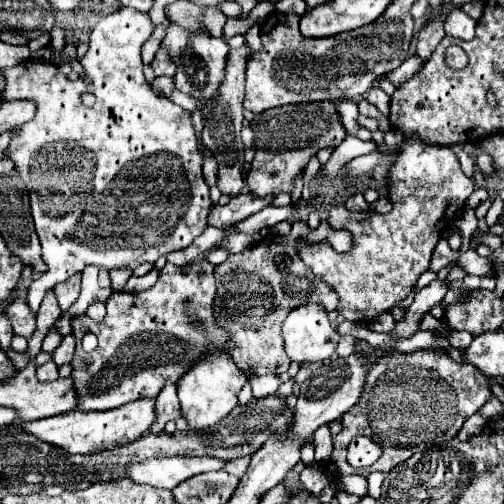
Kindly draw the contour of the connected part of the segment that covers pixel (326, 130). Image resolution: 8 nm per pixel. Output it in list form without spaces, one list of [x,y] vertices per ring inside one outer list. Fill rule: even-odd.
[[[313,101],[305,105],[283,105],[259,113],[251,121],[255,133],[255,159],[245,175],[247,187],[257,197],[293,193],[293,185],[303,167],[313,159],[323,147],[337,147],[347,131],[341,123],[335,101]]]

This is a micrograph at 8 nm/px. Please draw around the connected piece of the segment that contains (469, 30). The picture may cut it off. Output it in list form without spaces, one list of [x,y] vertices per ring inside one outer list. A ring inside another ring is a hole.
[[[455,9],[447,15],[447,21],[445,21],[445,33],[447,35],[453,35],[453,37],[459,37],[463,41],[471,41],[473,35],[475,35],[475,21],[465,15],[461,9]]]

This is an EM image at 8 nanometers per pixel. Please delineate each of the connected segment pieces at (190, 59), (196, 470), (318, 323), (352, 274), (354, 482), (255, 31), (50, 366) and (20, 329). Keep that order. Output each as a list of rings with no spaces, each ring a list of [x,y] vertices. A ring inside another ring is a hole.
[[[169,17],[163,21],[163,27],[167,29],[167,35],[165,35],[161,47],[173,51],[171,57],[175,57],[175,63],[177,63],[175,87],[183,93],[191,93],[199,101],[213,97],[219,83],[223,81],[223,67],[225,67],[225,57],[227,57],[229,45],[223,39],[209,37],[209,33],[185,33],[181,29],[181,25],[173,25],[173,21],[169,21]]]
[[[169,457],[169,459],[147,459],[143,463],[127,465],[127,477],[139,485],[151,485],[159,489],[173,489],[185,479],[205,473],[225,469],[227,461],[217,461],[215,457]]]
[[[317,303],[295,307],[283,323],[285,353],[295,363],[317,363],[331,357],[337,339],[327,311]]]
[[[403,141],[403,145],[399,147],[397,161],[389,171],[389,179],[391,179],[391,203],[393,203],[391,213],[387,215],[353,213],[353,211],[347,211],[345,207],[333,207],[329,211],[327,223],[331,225],[331,229],[347,229],[353,235],[355,243],[349,253],[337,253],[329,245],[329,241],[321,241],[319,245],[311,245],[311,247],[301,247],[301,259],[305,261],[305,265],[309,265],[311,271],[317,277],[321,277],[325,283],[329,283],[341,297],[338,310],[346,318],[350,318],[350,306],[362,306],[367,297],[369,301],[377,302],[372,302],[368,310],[358,312],[360,320],[371,320],[389,311],[393,305],[399,305],[401,301],[405,301],[407,293],[411,291],[411,285],[415,285],[419,275],[429,269],[433,249],[443,235],[445,223],[449,225],[451,213],[455,213],[455,209],[459,209],[475,189],[475,183],[461,171],[459,161],[449,147],[421,145],[415,141]]]
[[[349,475],[345,479],[339,479],[337,489],[345,489],[347,493],[363,497],[363,495],[367,495],[367,479],[359,477],[359,475]]]
[[[257,21],[257,23],[253,23],[249,29],[247,29],[247,33],[245,33],[245,41],[247,41],[247,45],[253,49],[253,51],[259,51],[261,49],[261,37],[259,37],[259,27],[261,27],[261,21]]]
[[[47,361],[45,365],[37,367],[37,377],[41,377],[43,381],[53,381],[57,379],[57,365],[53,361]]]
[[[15,299],[5,311],[3,315],[9,319],[13,333],[21,335],[25,339],[29,339],[35,331],[35,315],[29,311],[27,303],[23,299]]]

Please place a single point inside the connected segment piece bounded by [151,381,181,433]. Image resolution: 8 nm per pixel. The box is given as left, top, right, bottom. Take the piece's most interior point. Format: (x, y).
(168, 407)

